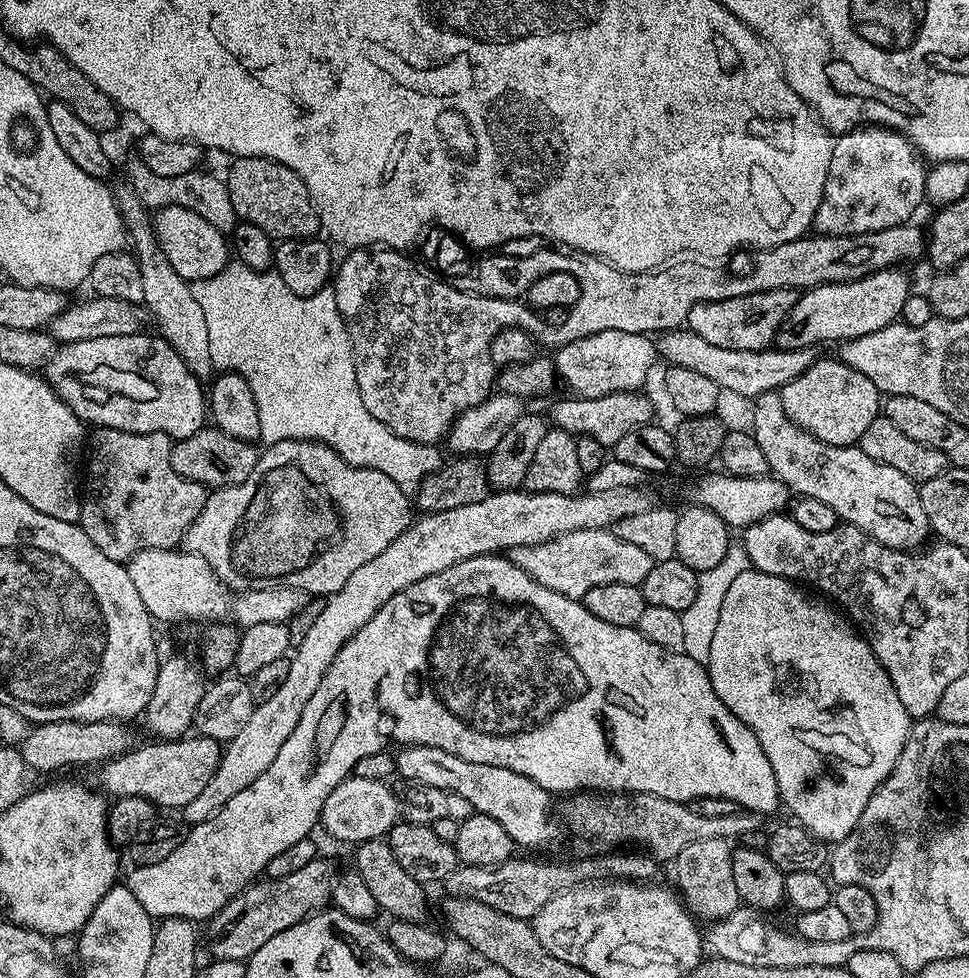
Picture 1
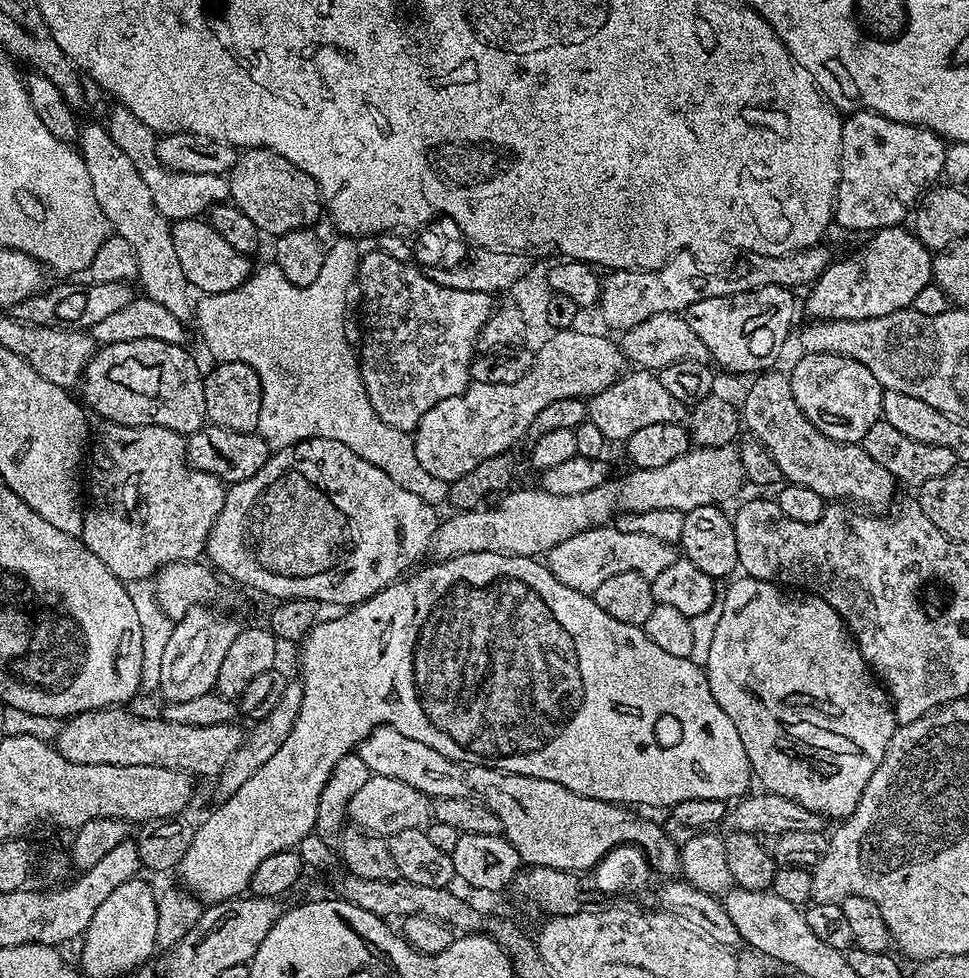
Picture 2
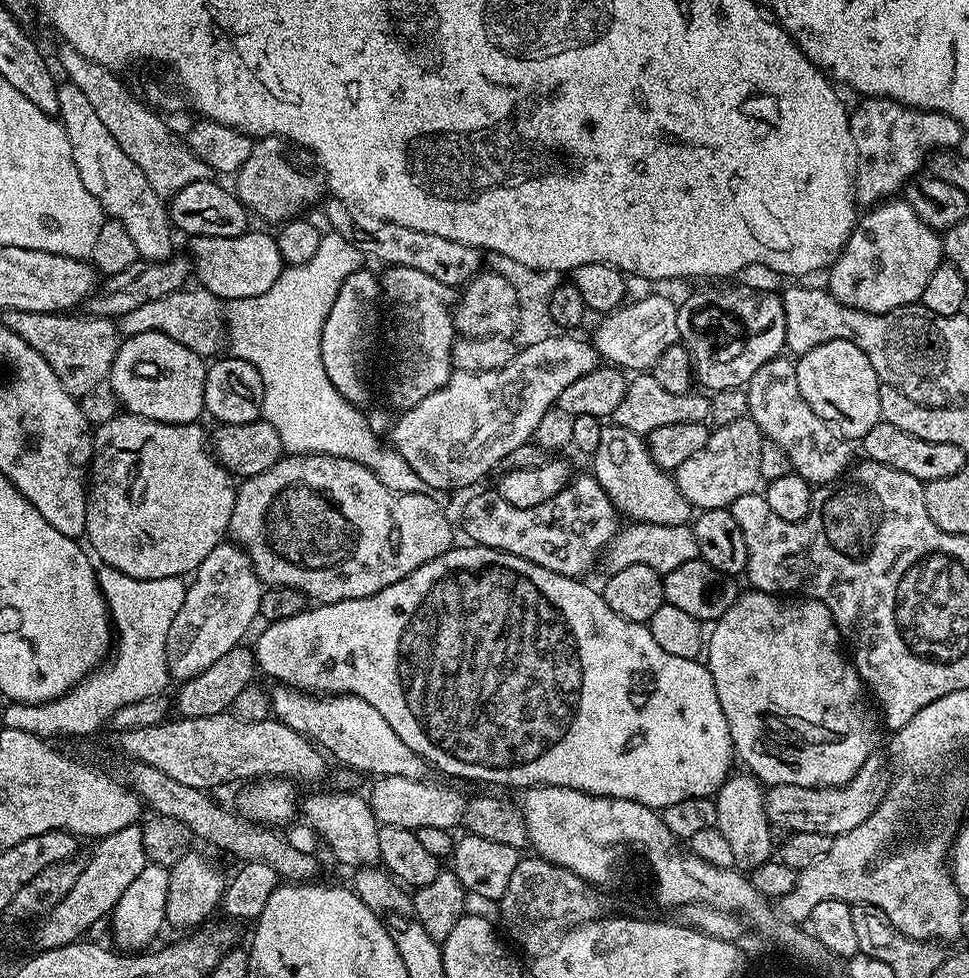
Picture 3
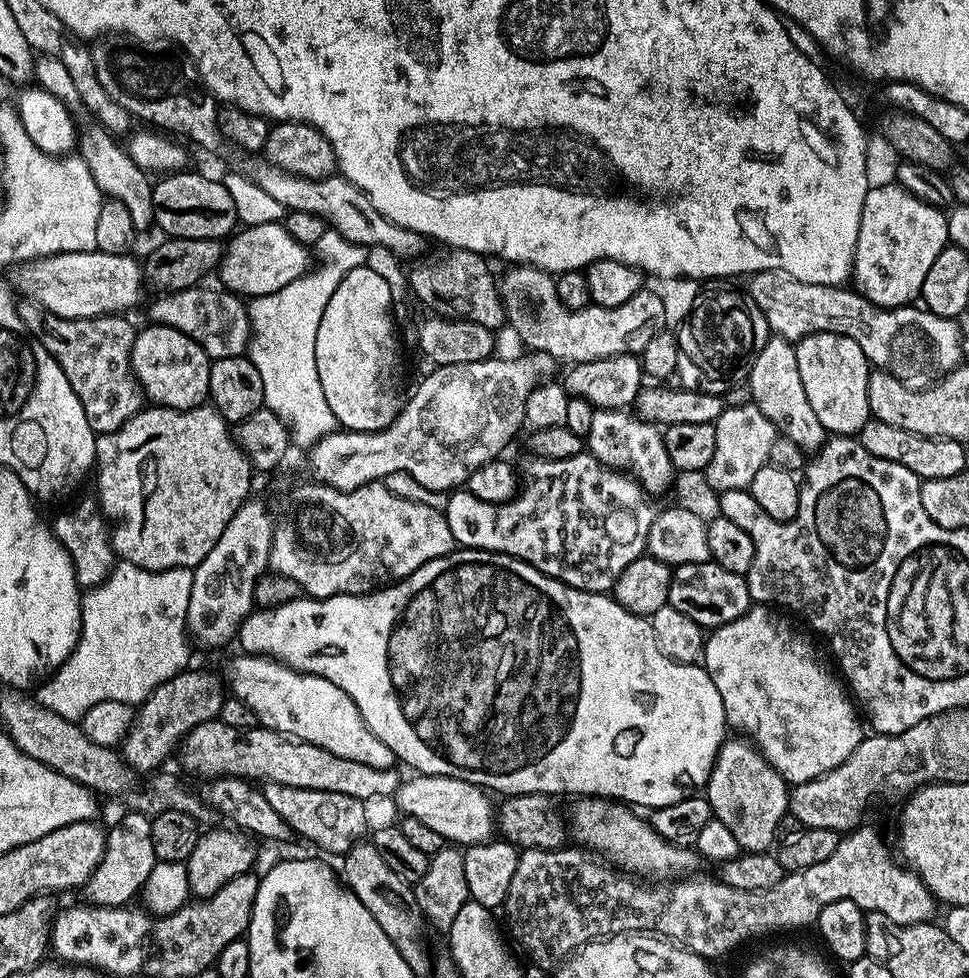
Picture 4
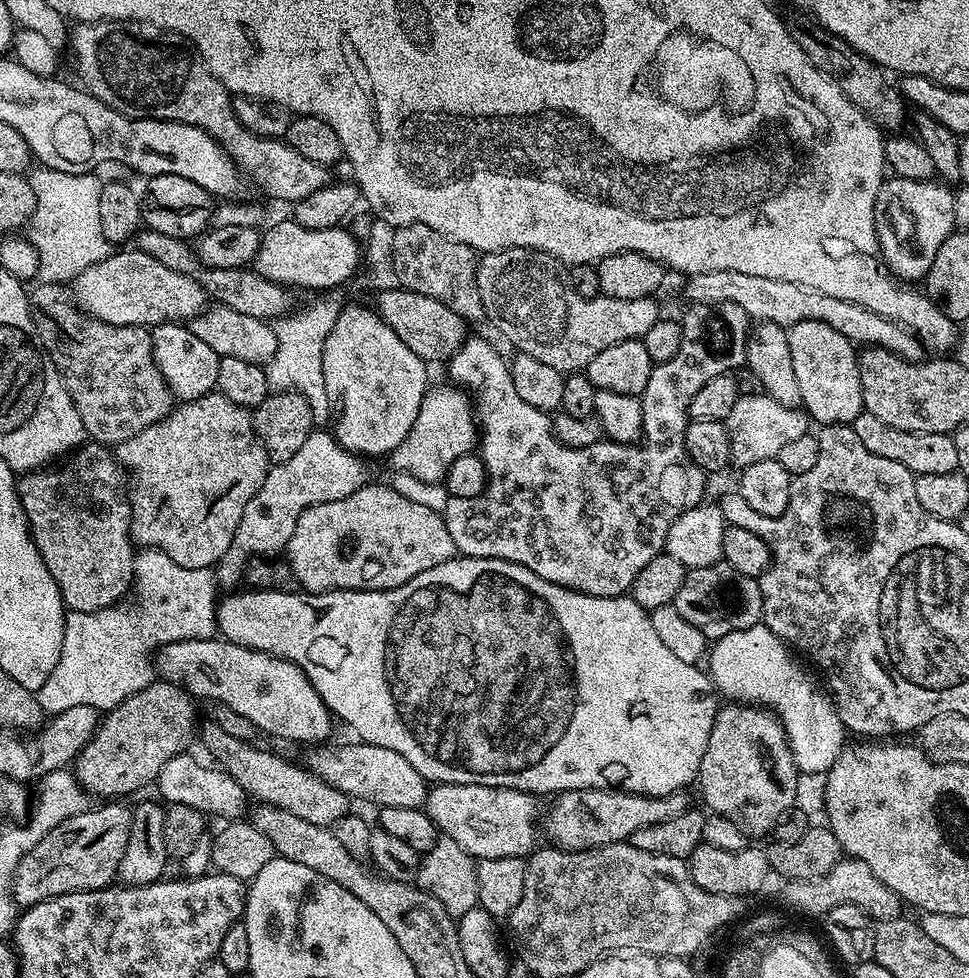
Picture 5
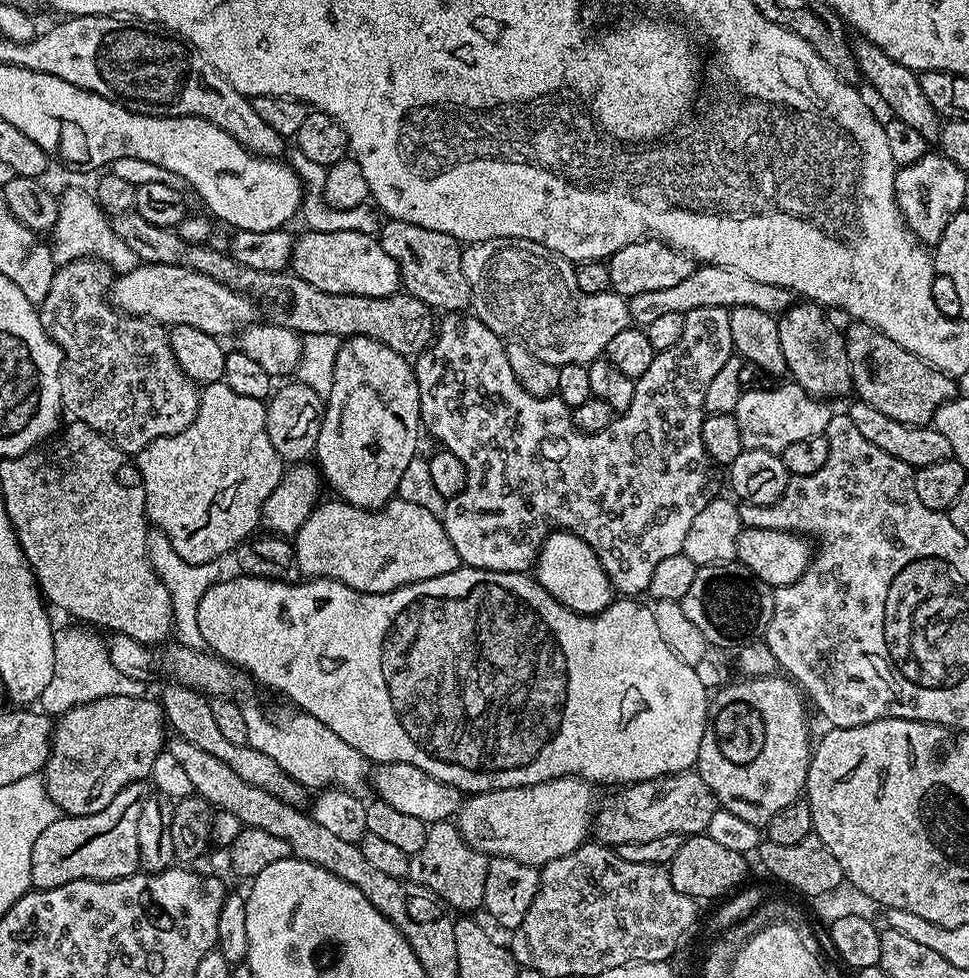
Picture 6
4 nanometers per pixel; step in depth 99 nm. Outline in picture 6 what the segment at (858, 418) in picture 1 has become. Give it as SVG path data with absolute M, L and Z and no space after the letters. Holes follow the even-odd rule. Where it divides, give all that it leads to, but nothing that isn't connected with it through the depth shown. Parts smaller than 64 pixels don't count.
M796 302L778 319L778 342L782 342L782 354L786 354L788 376L802 386L802 390L817 398L844 396L852 392L844 334L828 321L827 315L829 313L815 302Z

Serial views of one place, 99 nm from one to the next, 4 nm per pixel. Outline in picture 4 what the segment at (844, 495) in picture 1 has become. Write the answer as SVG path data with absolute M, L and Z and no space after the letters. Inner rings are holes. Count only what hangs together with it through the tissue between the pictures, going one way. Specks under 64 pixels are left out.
M769 335L766 346L758 350L758 358L754 358L746 381L753 394L752 403L762 410L762 414L766 414L766 418L770 418L779 435L790 438L790 442L797 443L806 454L820 451L826 433L822 422L818 422L818 414L814 414L810 402L806 402L806 390L802 386L802 374L798 374L798 354L793 341Z

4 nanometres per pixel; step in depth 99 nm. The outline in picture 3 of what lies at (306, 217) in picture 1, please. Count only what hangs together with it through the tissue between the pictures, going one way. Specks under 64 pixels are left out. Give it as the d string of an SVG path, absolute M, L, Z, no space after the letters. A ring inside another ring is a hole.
M261 136L252 145L250 158L242 162L242 166L234 174L236 186L234 193L253 217L261 216L264 220L283 222L297 219L303 208L308 208L320 195L326 192L326 177L324 169L320 167L315 154L307 148L302 148L282 136Z

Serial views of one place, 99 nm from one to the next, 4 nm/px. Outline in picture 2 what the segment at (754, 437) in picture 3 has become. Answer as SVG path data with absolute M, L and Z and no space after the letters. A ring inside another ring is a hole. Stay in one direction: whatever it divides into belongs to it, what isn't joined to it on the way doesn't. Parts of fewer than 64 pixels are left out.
M735 443L712 448L692 446L682 458L674 458L666 466L633 467L631 471L617 480L605 480L602 486L586 490L586 494L550 494L538 486L509 490L493 508L481 506L470 512L457 511L449 520L441 519L431 551L437 552L441 561L475 552L540 558L558 546L558 542L574 538L574 534L611 525L617 514L650 510L685 513L707 504L720 506L745 483L740 449Z

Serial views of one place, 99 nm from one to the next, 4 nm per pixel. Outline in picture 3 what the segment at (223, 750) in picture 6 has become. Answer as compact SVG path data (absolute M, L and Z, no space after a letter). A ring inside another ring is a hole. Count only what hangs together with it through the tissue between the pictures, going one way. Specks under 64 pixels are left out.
M352 790L329 791L320 792L317 796L308 796L305 800L303 797L303 819L322 837L323 843L324 840L328 843L328 848L338 863L349 864L349 869L352 870L379 865L378 830L380 824L372 812L372 805L363 795L355 796L356 792Z

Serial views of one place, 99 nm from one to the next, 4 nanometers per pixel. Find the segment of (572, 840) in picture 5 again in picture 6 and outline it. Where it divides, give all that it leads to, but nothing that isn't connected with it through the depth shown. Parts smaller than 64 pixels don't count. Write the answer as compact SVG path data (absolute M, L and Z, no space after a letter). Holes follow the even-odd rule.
M695 770L659 776L653 780L639 780L619 789L617 796L597 807L594 817L594 836L599 843L615 846L626 842L650 842L674 834L685 838L707 833L710 818L714 818L716 796L702 782Z

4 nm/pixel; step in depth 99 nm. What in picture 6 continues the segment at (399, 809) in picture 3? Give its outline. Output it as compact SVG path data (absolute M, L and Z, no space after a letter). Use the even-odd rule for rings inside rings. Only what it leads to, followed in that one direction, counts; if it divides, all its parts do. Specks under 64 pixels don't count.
M563 776L521 788L478 792L461 803L458 827L468 844L489 857L509 856L523 864L543 866L589 843L598 807L595 790L579 776Z

